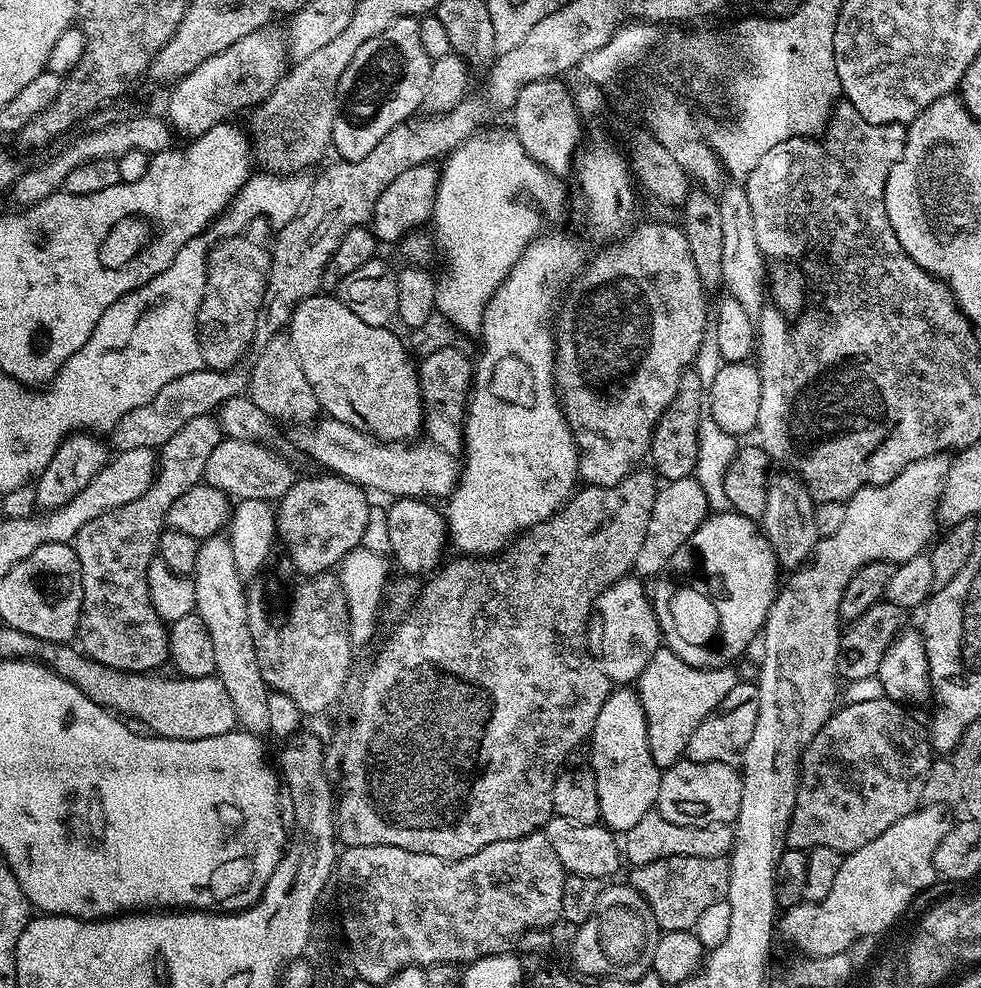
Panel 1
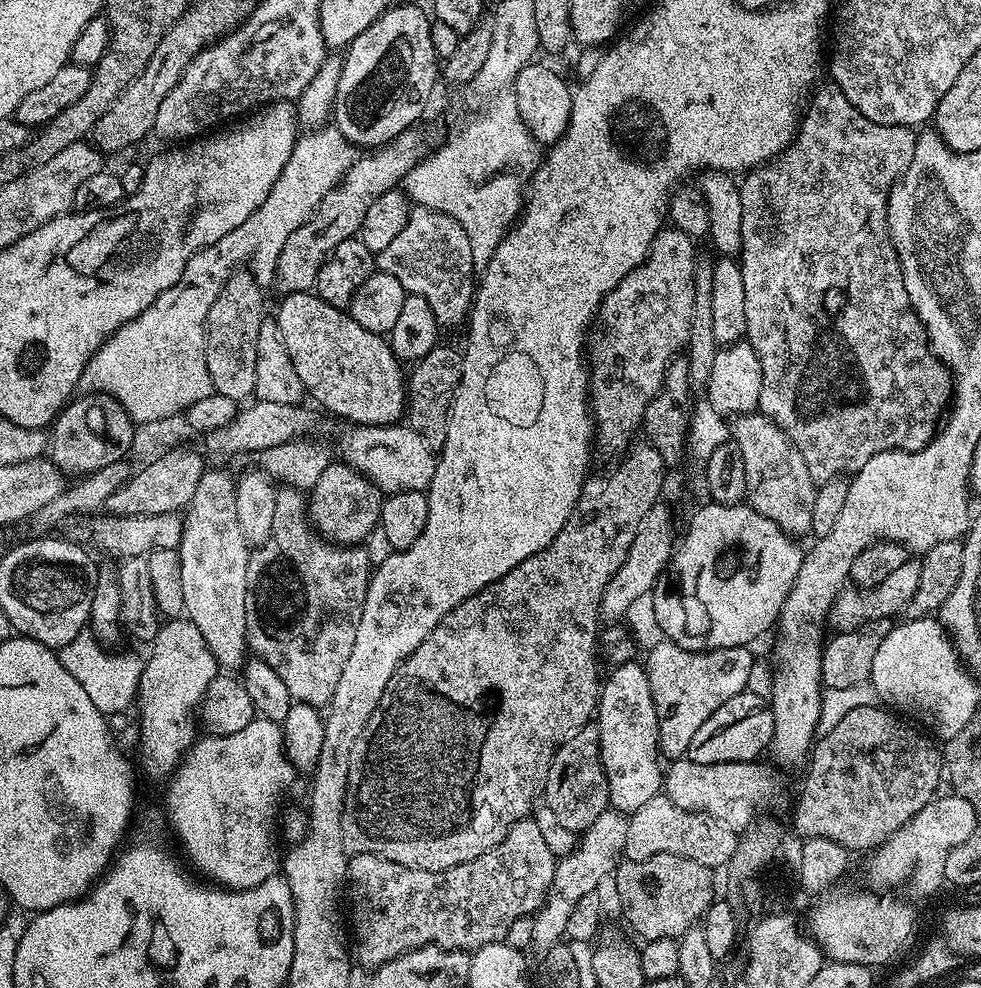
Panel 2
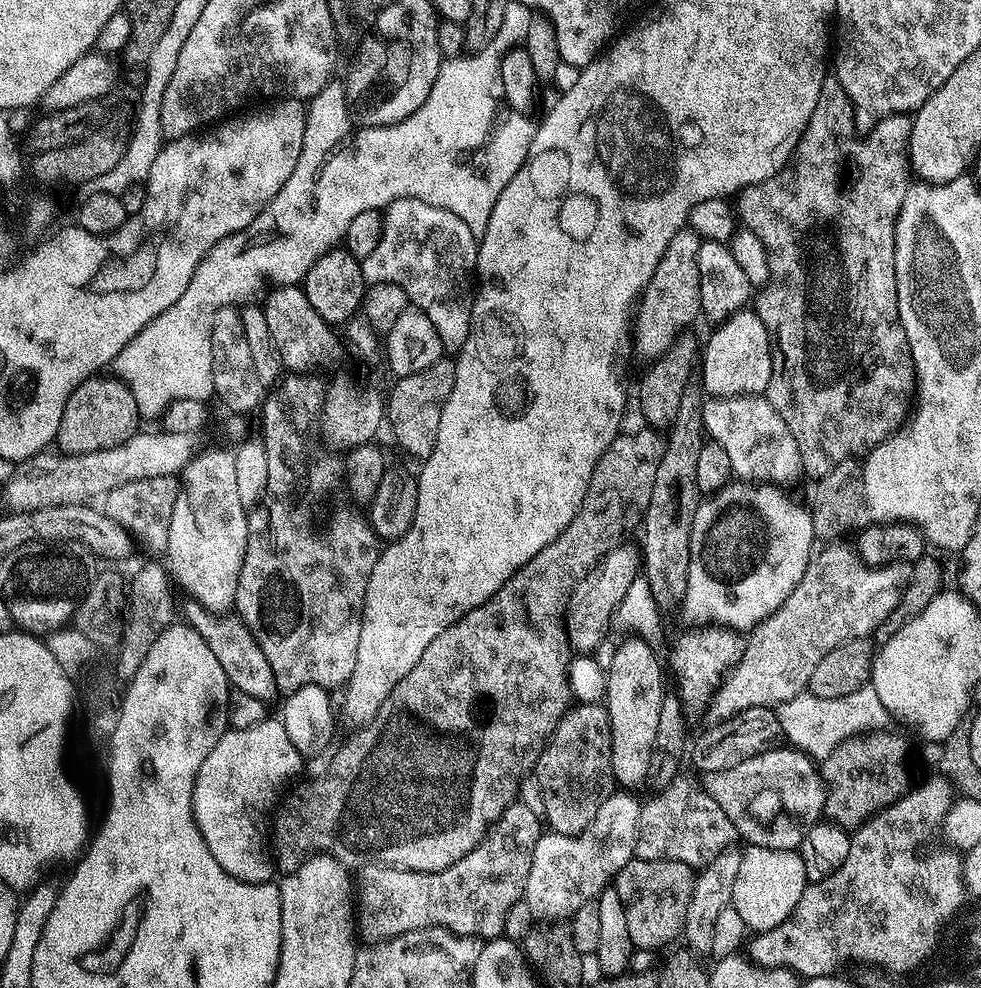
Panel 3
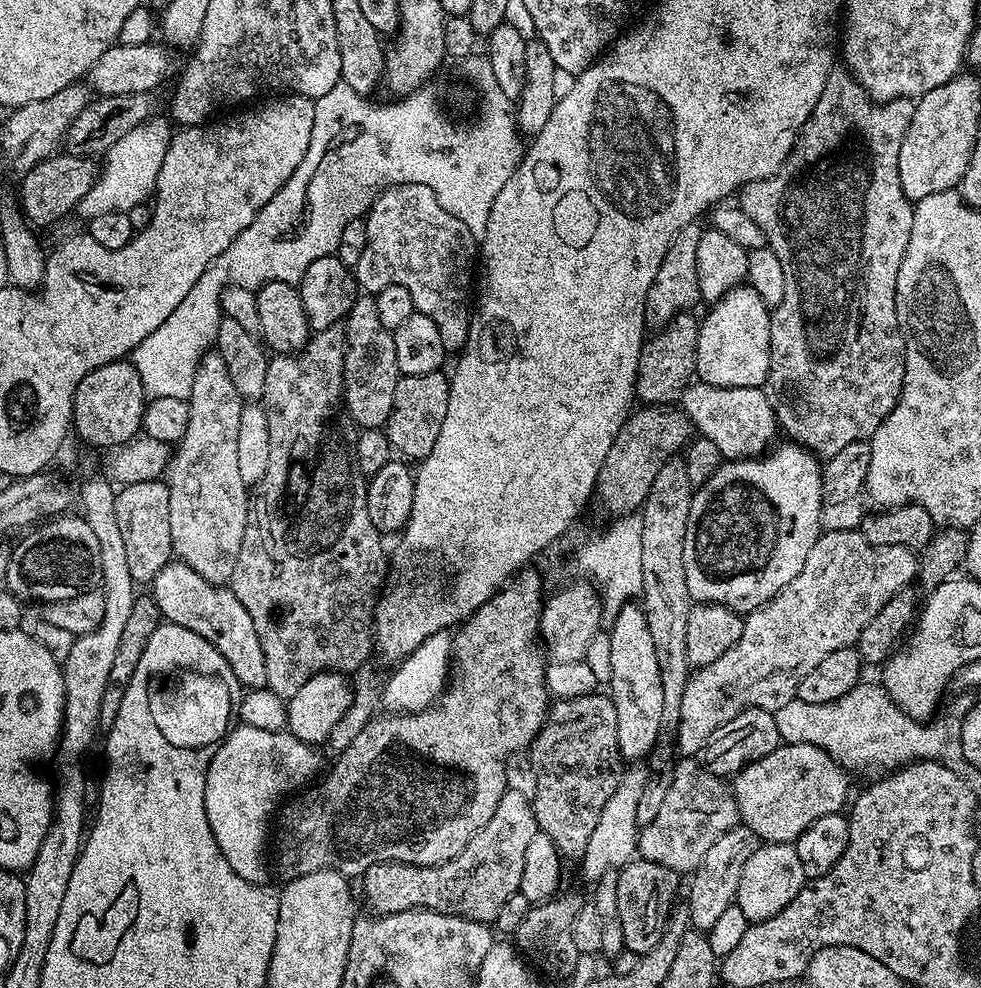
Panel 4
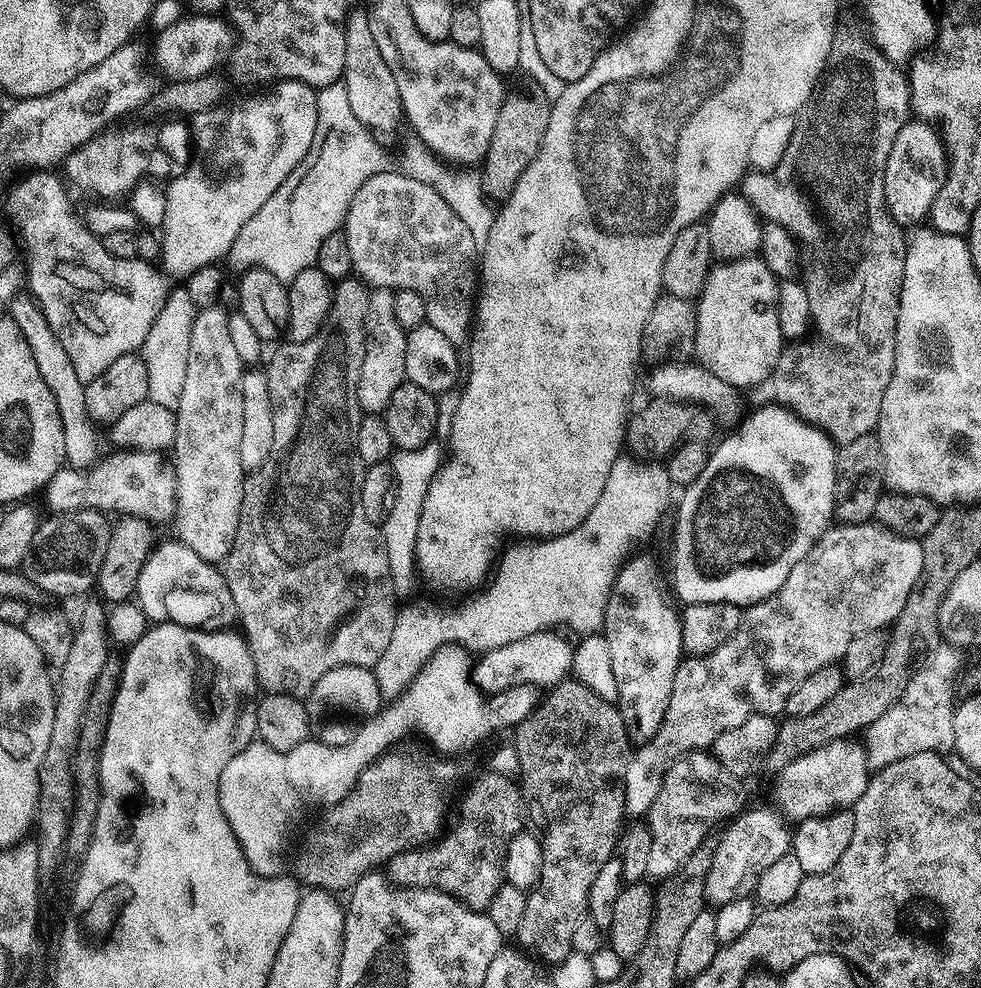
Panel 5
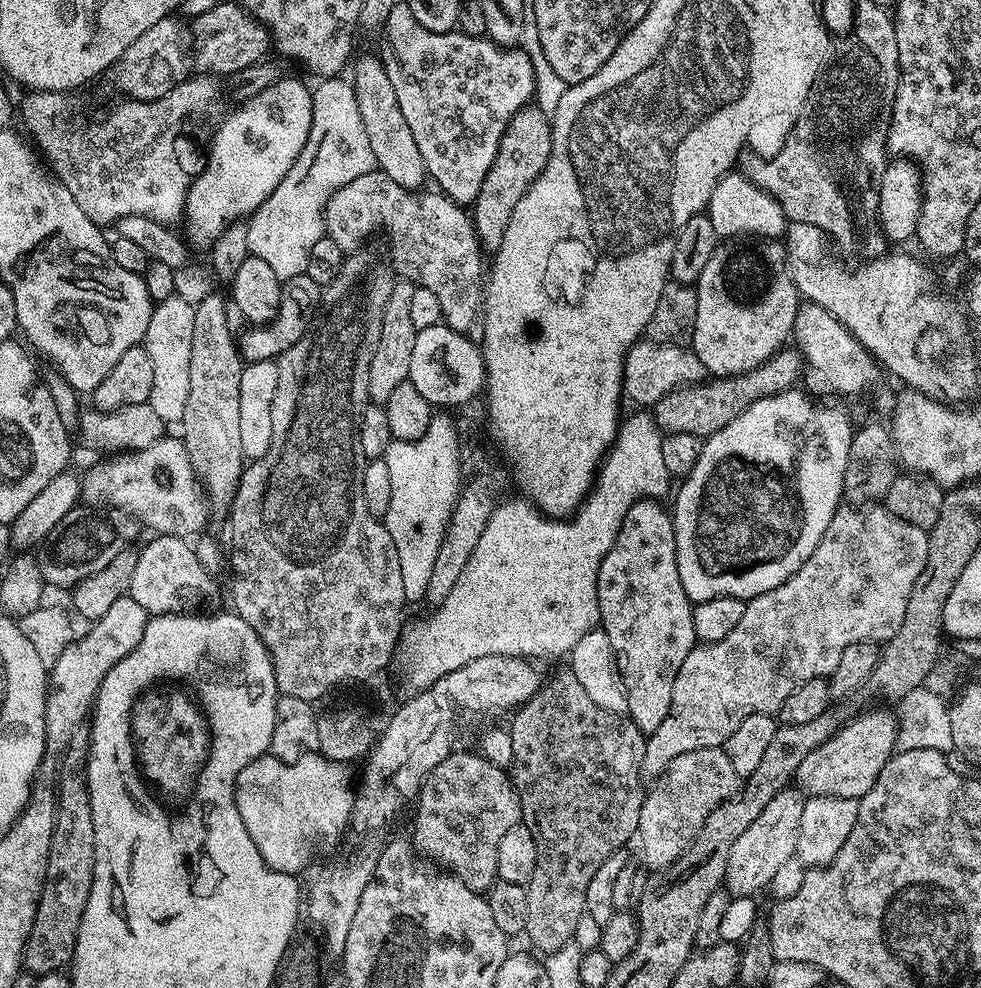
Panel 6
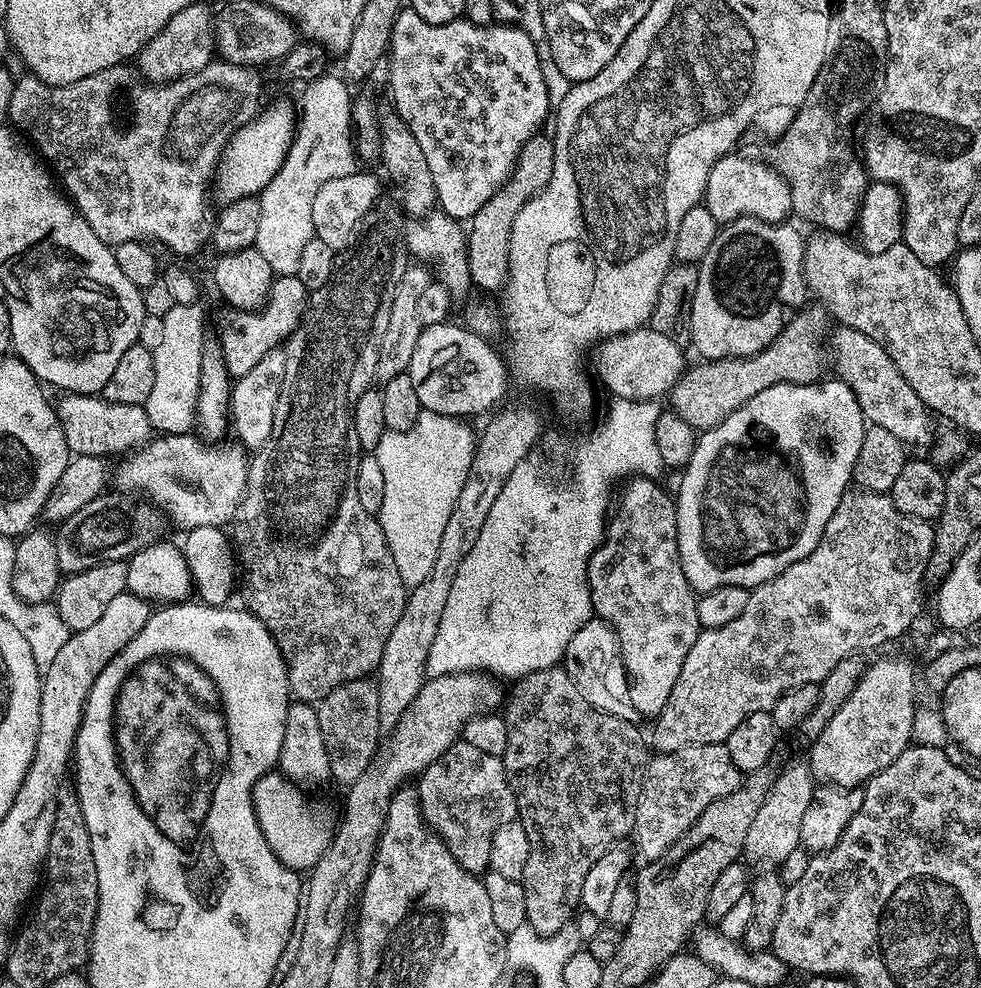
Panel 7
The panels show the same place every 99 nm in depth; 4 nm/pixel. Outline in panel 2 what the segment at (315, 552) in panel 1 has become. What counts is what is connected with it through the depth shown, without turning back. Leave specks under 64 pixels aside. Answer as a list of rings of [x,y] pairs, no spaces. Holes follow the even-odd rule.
[[[333,462],[322,470],[318,482],[307,493],[308,519],[312,521],[313,528],[333,544],[360,546],[371,532],[377,531],[384,498],[385,493],[379,486],[365,478],[357,468]]]

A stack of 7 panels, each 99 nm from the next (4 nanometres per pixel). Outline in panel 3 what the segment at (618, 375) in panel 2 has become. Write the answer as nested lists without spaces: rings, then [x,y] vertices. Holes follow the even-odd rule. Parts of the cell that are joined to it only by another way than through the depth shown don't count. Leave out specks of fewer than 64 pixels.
[[[687,226],[681,228],[678,234],[674,234],[674,238],[670,238],[666,254],[662,254],[658,262],[658,270],[654,270],[650,282],[640,293],[639,301],[634,308],[634,336],[636,332],[636,348],[645,356],[645,361],[651,362],[664,353],[676,341],[676,337],[689,327],[688,323],[700,316],[700,275],[696,259],[701,243],[697,232]]]

